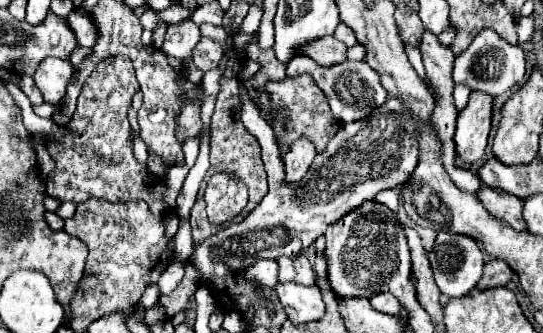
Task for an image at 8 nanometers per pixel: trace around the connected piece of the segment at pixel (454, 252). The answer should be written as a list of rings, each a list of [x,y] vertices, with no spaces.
[[[438,233],[436,243],[430,251],[430,265],[434,271],[434,281],[438,289],[448,297],[464,297],[470,293],[470,289],[476,287],[482,269],[484,269],[484,253],[480,251],[480,245],[464,235],[456,233]]]

